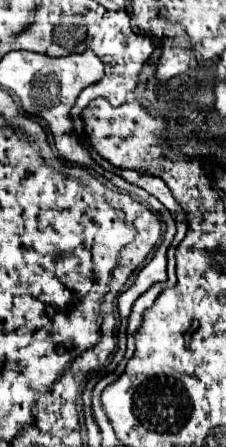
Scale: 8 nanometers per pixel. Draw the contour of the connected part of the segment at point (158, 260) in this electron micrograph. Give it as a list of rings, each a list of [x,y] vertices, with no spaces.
[[[169,221],[166,224],[166,229],[167,230],[163,235],[165,239],[157,248],[155,256],[153,256],[153,258],[143,266],[143,270],[137,274],[133,286],[131,286],[127,292],[123,292],[123,294],[119,296],[119,304],[117,304],[117,308],[119,308],[119,316],[121,316],[121,326],[119,326],[119,336],[121,336],[121,340],[125,338],[127,318],[129,318],[129,312],[131,312],[133,302],[135,302],[145,290],[149,290],[153,284],[157,284],[157,282],[165,282],[165,280],[167,280],[166,252],[176,233],[175,221]]]

